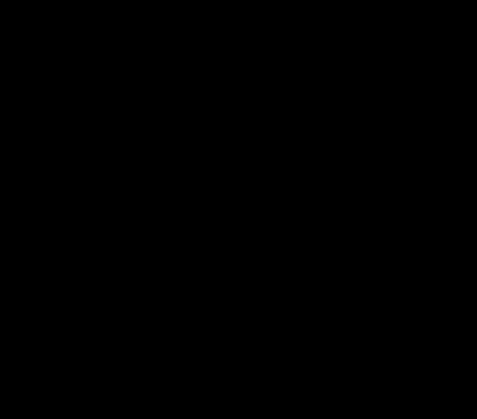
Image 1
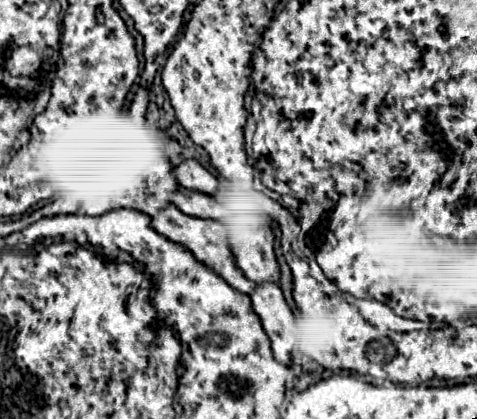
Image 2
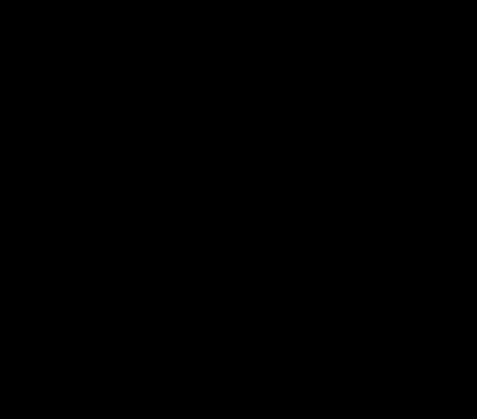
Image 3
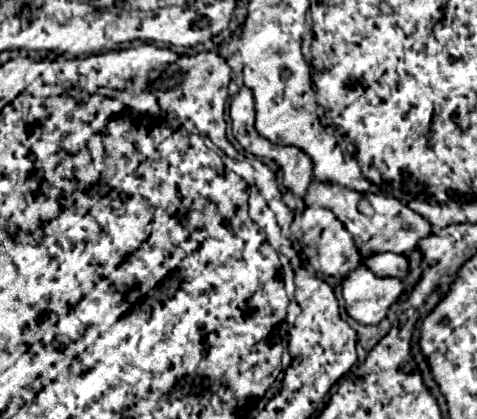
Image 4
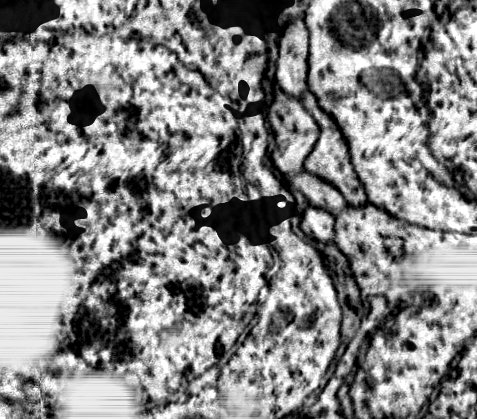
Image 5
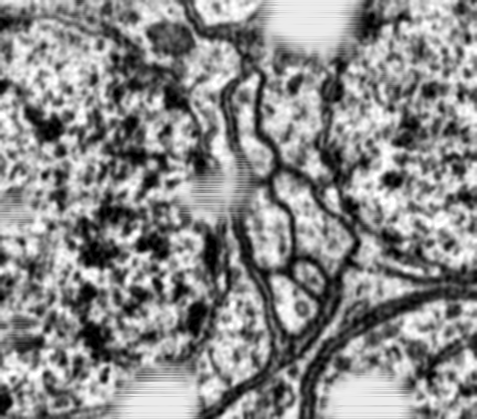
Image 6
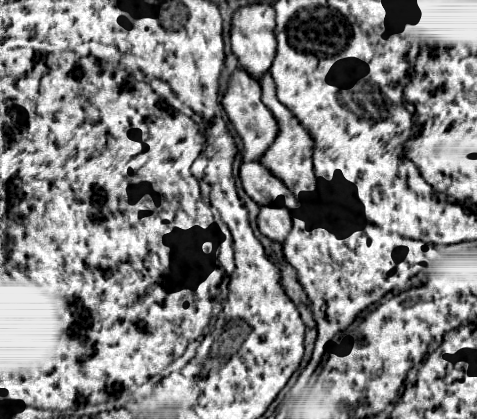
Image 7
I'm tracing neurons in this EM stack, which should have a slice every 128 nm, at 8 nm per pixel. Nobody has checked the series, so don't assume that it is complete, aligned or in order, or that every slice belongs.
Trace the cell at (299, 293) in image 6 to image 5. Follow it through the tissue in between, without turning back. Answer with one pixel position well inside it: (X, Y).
(319, 224)

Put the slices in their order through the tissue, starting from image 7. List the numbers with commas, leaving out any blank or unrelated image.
7, 5, 2, 6, 4

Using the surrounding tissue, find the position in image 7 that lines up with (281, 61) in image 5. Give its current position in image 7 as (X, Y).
(250, 71)

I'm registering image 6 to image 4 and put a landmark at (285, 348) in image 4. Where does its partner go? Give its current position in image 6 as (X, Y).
(200, 337)

